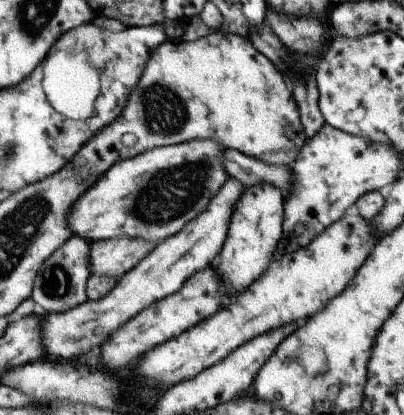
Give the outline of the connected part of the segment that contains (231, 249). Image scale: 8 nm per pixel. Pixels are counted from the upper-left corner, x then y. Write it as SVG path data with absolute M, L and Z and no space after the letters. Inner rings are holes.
M268 183L244 187L244 193L234 207L236 213L232 213L232 221L228 223L230 231L228 231L224 249L220 253L222 259L216 267L218 279L224 285L228 297L236 297L242 291L246 291L268 269L274 249L282 239L283 199L282 191Z

